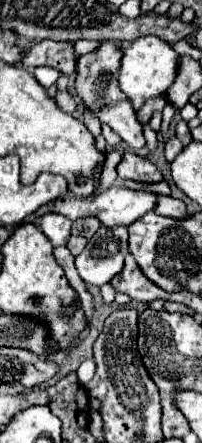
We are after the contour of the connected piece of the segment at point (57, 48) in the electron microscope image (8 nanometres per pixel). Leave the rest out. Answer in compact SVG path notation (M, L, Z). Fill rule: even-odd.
M52 39L36 43L22 57L22 65L28 65L28 67L48 65L58 69L64 75L72 75L76 71L76 61L78 61L78 55L74 53L72 41L52 41Z

